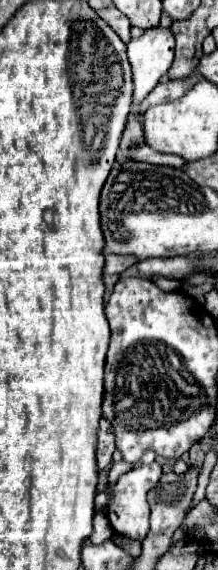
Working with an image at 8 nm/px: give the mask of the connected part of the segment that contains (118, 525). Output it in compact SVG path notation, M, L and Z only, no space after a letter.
M151 463L151 465L139 465L135 467L133 471L121 475L117 479L117 483L111 487L111 497L109 497L109 503L107 503L107 517L113 525L113 529L125 537L131 537L131 539L137 539L137 541L143 541L149 533L149 505L147 505L147 491L157 485L159 481L159 475L161 475L161 465L159 463Z

